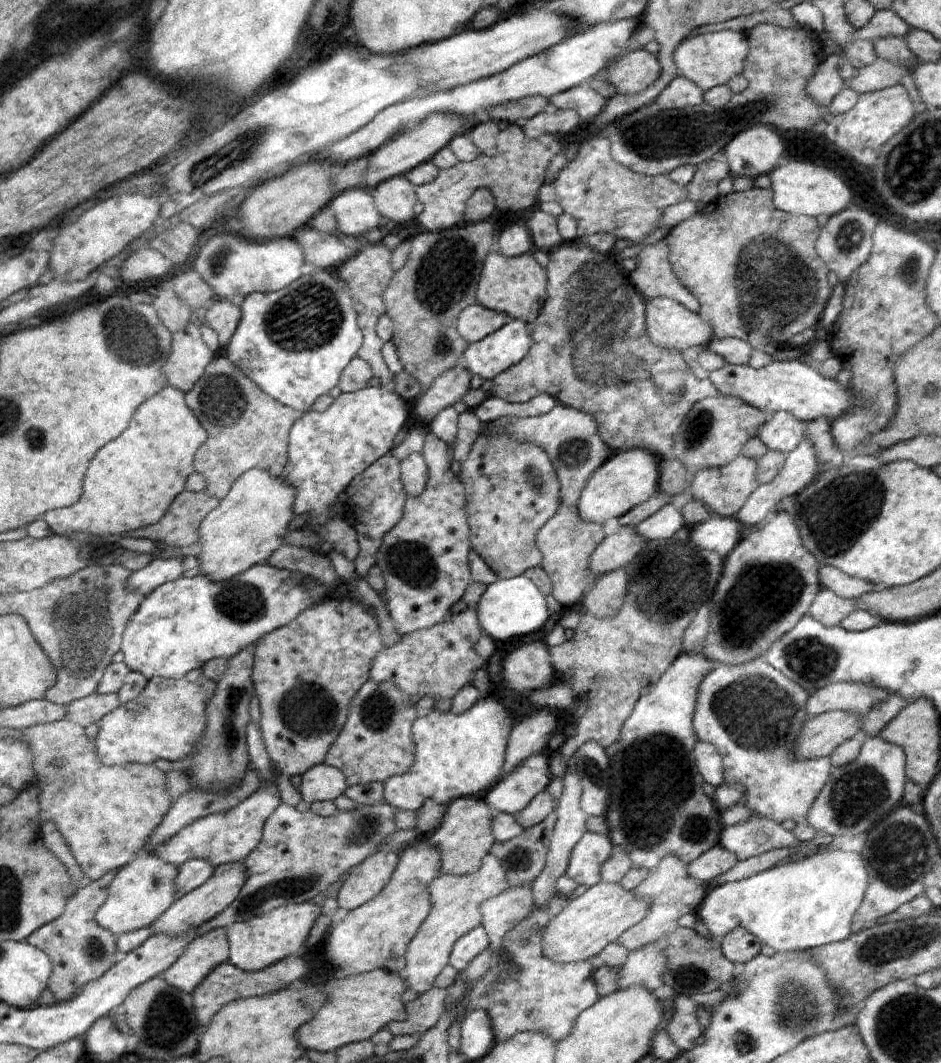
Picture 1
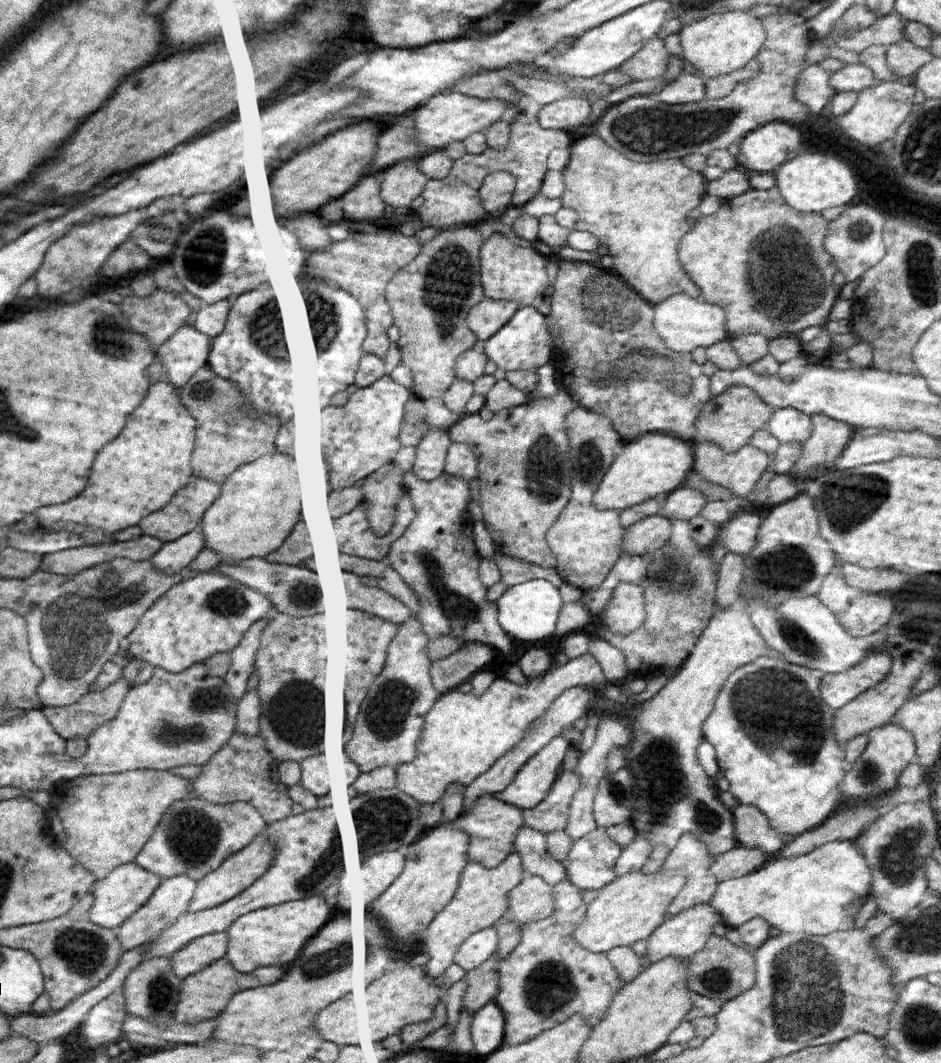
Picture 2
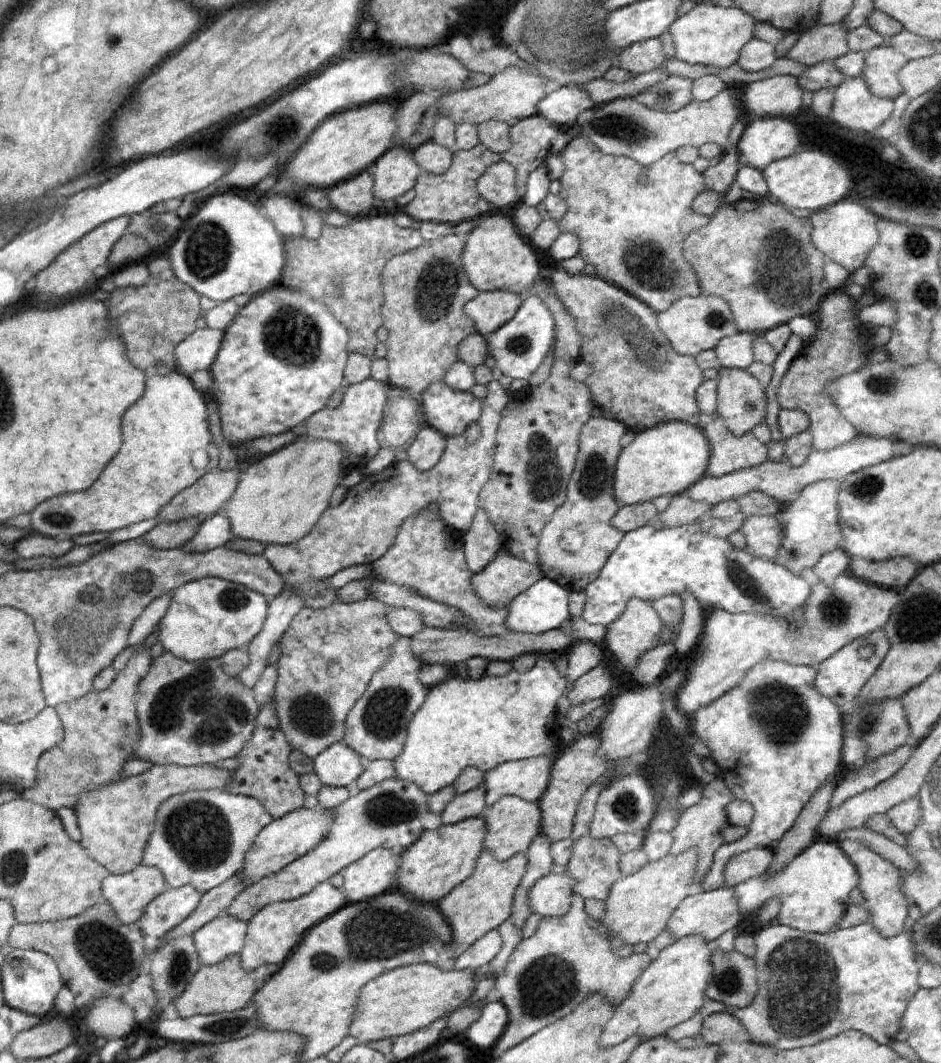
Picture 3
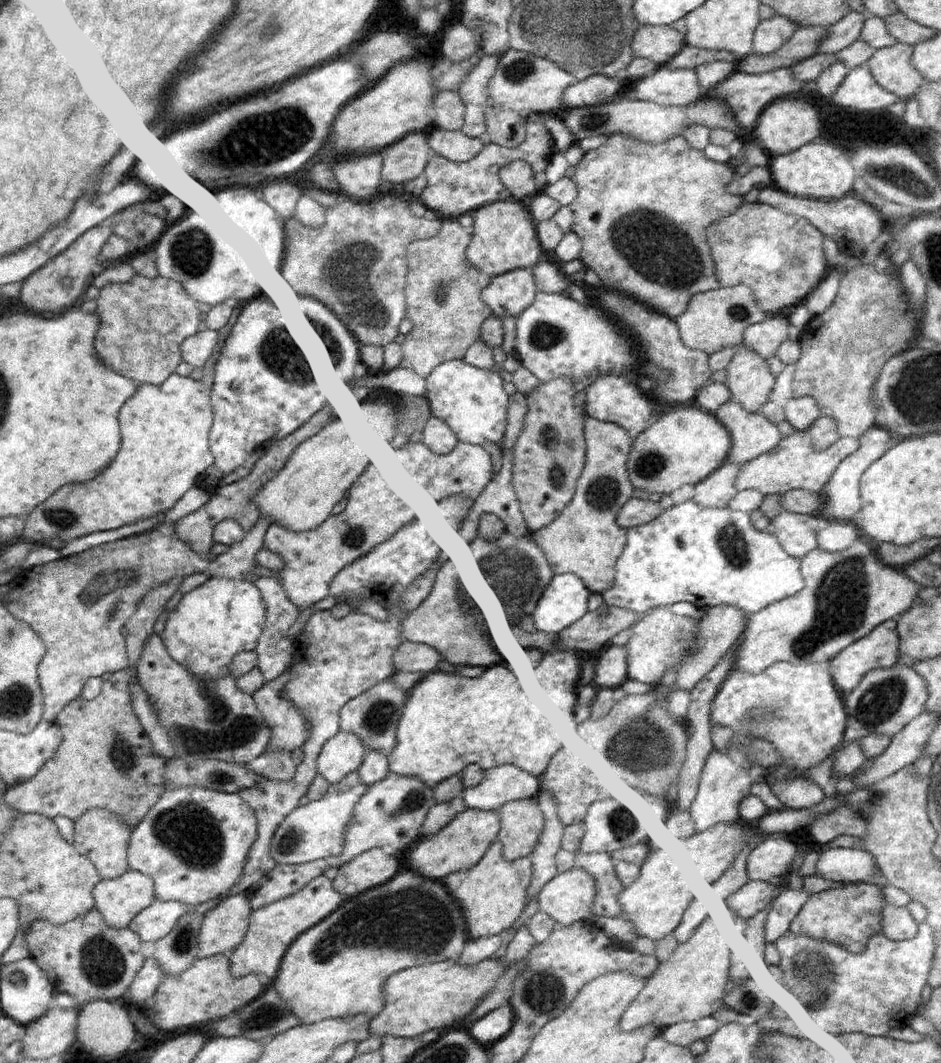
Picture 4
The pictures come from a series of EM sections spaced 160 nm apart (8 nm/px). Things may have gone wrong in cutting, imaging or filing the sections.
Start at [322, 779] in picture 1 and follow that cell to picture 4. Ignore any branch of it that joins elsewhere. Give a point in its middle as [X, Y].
[343, 754]

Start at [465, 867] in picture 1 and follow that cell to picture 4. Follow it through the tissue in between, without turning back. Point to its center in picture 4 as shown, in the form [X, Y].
[523, 823]

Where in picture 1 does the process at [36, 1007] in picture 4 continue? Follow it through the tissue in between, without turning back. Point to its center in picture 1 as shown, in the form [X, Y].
[19, 972]

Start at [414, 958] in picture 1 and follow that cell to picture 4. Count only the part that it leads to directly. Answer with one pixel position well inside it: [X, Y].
[493, 894]

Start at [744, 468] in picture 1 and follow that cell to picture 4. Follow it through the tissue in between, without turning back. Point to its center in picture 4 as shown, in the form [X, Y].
[753, 434]

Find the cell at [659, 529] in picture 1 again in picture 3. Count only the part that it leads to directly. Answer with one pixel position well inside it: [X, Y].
[781, 480]

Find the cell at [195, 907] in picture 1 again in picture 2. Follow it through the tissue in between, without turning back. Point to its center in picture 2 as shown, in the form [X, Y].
[238, 872]

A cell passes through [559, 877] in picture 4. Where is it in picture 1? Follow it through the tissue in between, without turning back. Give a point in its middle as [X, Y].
[503, 913]

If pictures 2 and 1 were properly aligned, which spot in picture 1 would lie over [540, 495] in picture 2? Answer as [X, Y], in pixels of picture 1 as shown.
[533, 496]

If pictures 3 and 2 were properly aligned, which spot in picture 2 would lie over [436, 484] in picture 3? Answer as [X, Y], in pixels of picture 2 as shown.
[446, 483]

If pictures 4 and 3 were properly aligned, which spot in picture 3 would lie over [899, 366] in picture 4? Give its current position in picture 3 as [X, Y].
[891, 372]

